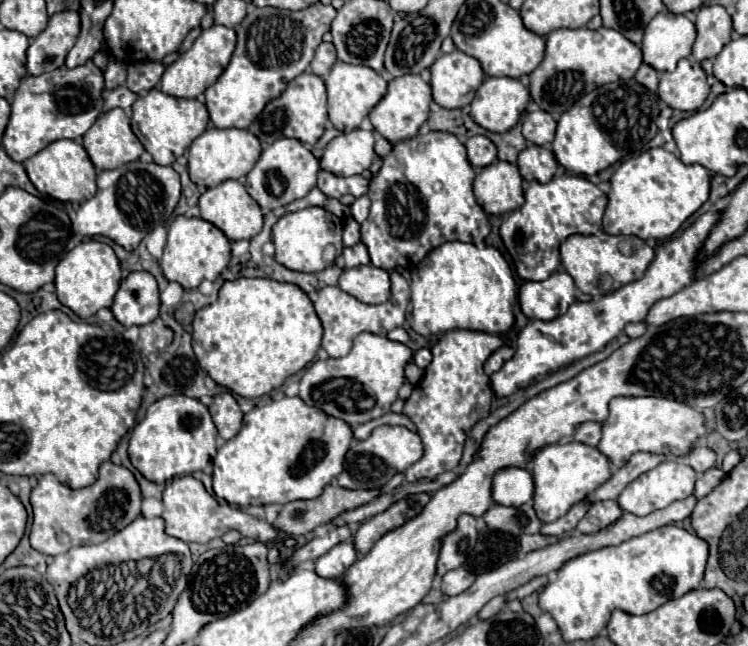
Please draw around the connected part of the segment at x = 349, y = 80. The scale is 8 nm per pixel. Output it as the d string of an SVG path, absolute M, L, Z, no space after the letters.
M337 62L323 82L329 96L329 120L341 132L351 132L359 128L361 120L385 96L387 90L387 82L375 70L371 70L369 66L353 66L345 62Z

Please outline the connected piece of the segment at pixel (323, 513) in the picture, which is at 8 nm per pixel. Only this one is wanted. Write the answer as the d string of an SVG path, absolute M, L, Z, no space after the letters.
M329 484L323 494L319 498L311 498L311 500L295 500L295 502L289 502L283 506L277 522L273 524L275 528L279 528L281 532L289 534L289 536L301 536L301 534L307 534L311 530L315 530L317 526L321 524L329 524L333 518L337 518L341 512L345 510L353 510L357 506L363 506L371 500L375 500L377 496L381 494L379 488L375 490L347 490L347 488L341 488L341 486L333 486Z

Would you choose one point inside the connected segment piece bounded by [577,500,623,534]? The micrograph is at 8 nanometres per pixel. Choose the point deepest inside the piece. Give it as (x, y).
(601, 514)

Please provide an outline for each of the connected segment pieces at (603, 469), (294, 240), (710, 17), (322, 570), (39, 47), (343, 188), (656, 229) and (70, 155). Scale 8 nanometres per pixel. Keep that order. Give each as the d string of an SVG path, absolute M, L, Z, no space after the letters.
M583 442L545 446L533 458L533 508L541 522L553 522L567 514L567 510L571 510L575 502L581 502L587 494L607 482L607 478L611 478L611 464L607 462L607 458L603 458L603 454L599 454L595 446L587 446Z
M305 208L299 212L289 212L283 214L277 224L273 226L273 244L275 244L275 260L289 270L295 272L321 272L329 266L329 262L323 258L325 248L329 244L335 246L337 254L341 254L341 230L343 230L343 220L337 218L335 214L327 212L325 208Z
M703 6L697 12L697 40L693 44L693 58L697 62L715 58L721 48L731 40L731 16L723 6Z
M339 542L327 554L319 556L315 572L323 578L341 578L355 560L357 548L353 546L353 542Z
M59 12L49 18L47 28L27 48L27 74L39 76L63 66L81 30L79 12Z
M319 170L317 188L319 188L325 196L336 199L340 199L343 194L349 192L345 178L337 178L337 176L333 176L331 172L325 172L325 170Z
M651 148L635 158L629 158L621 162L611 176L603 230L607 234L633 234L641 240L669 239L693 212L707 202L709 180L711 176L701 164L687 166L665 148Z
M75 140L51 142L39 154L25 160L23 166L25 166L27 174L29 174L29 180L33 182L33 186L43 196L51 196L51 198L61 200L61 202L77 202L77 204L81 204L85 200L91 200L95 196L95 192L97 192L97 186L95 186L97 170L91 164L85 148L81 144L77 144Z

